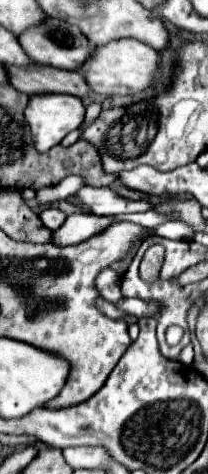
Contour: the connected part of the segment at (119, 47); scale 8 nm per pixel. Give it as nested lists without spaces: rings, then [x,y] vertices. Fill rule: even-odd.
[[[119,39],[111,41],[103,47],[95,47],[91,63],[83,67],[85,79],[91,91],[111,97],[111,95],[135,95],[155,85],[155,77],[159,71],[159,53],[149,45],[135,39]]]

